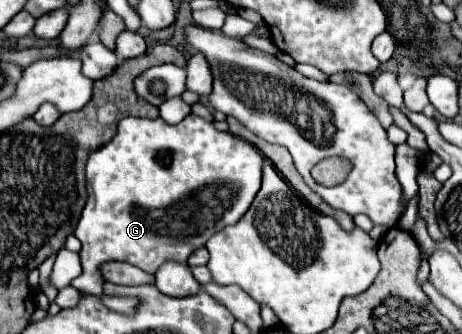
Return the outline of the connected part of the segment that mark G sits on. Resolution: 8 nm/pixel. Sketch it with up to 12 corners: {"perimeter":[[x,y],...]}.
{"perimeter":[[188,114],[122,118],[86,162],[72,282],[188,264],[260,190],[262,154]]}

